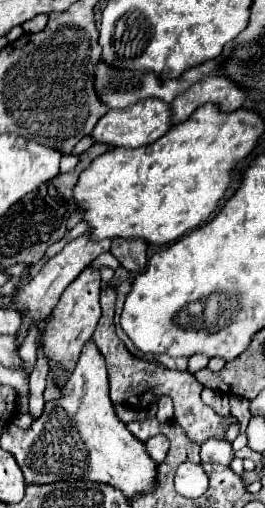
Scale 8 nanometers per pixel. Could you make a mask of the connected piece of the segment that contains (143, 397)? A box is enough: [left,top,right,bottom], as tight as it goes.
[93,287,237,445]

